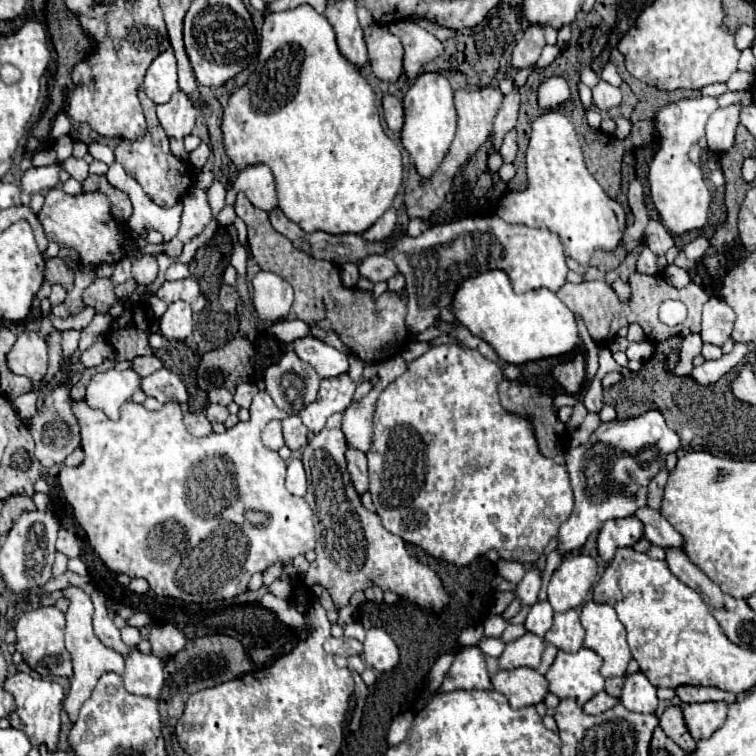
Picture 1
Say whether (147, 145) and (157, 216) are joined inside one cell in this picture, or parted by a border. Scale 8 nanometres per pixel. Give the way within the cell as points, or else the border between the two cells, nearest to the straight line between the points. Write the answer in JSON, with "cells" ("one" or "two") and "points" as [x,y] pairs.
{"cells":"two","points":[[116,162],[122,165],[122,168],[129,174],[129,177],[133,177],[141,185],[147,197],[155,205],[174,207],[177,203],[181,202]]}

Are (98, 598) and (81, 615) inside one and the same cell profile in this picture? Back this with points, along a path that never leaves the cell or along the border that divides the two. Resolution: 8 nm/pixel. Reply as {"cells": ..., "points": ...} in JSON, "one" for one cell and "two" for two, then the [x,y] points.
{"cells":"two","points":[[90,595],[94,605],[92,624],[95,635],[105,647],[118,651],[125,659]]}

